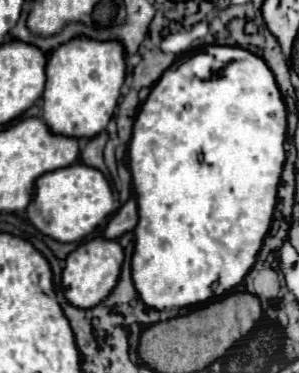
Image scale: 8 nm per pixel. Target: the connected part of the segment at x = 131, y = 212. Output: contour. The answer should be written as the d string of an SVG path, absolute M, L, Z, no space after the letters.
M129 198L119 210L117 214L109 220L107 228L105 228L105 238L109 240L117 240L123 234L131 232L137 226L137 204L133 198Z

